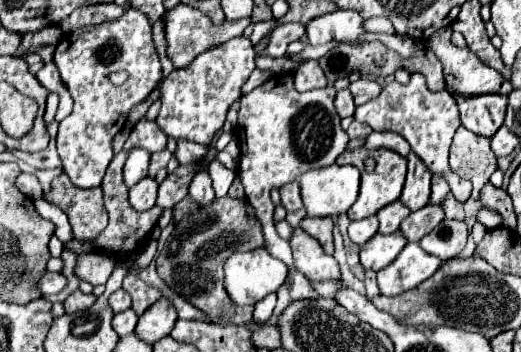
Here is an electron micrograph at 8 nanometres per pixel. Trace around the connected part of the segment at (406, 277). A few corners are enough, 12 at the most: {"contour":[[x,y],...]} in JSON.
{"contour":[[408,243],[378,271],[380,293],[394,297],[432,277],[442,261]]}

